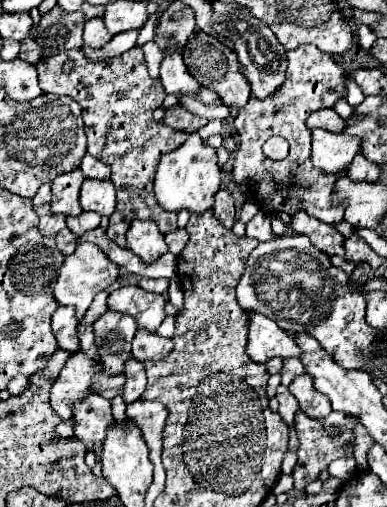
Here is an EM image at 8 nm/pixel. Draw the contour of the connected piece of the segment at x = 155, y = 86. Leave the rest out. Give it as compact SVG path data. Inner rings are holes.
M132 47L120 57L106 59L104 63L90 63L80 49L70 49L36 63L40 75L40 89L44 93L68 95L82 107L84 129L88 135L88 153L112 167L110 181L116 187L116 211L110 215L110 225L106 235L126 247L126 231L130 223L138 217L138 209L160 209L152 191L152 179L160 157L168 151L174 151L188 139L184 131L172 131L164 123L156 123L152 113L164 101L164 87L160 81L148 75L144 53L140 47ZM74 61L72 71L64 71L64 63Z

